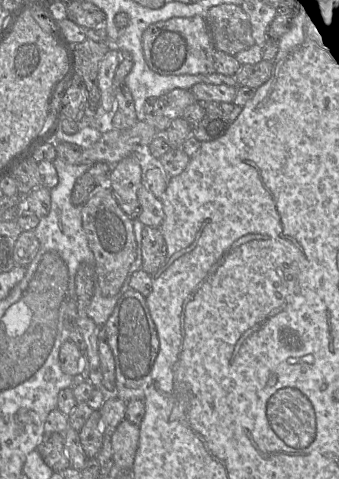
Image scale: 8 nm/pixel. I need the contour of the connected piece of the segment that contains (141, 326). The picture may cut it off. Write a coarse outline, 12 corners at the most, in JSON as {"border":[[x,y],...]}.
{"border":[[130,289],[104,325],[115,395],[143,399],[159,352],[146,298]]}

